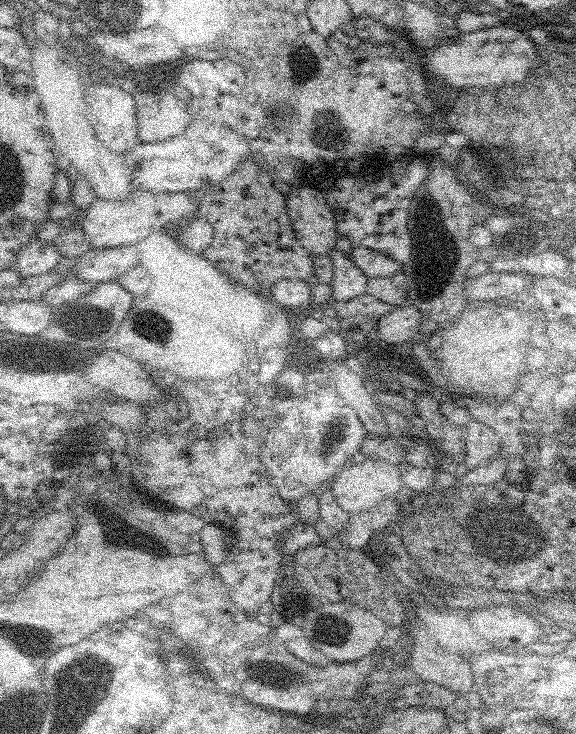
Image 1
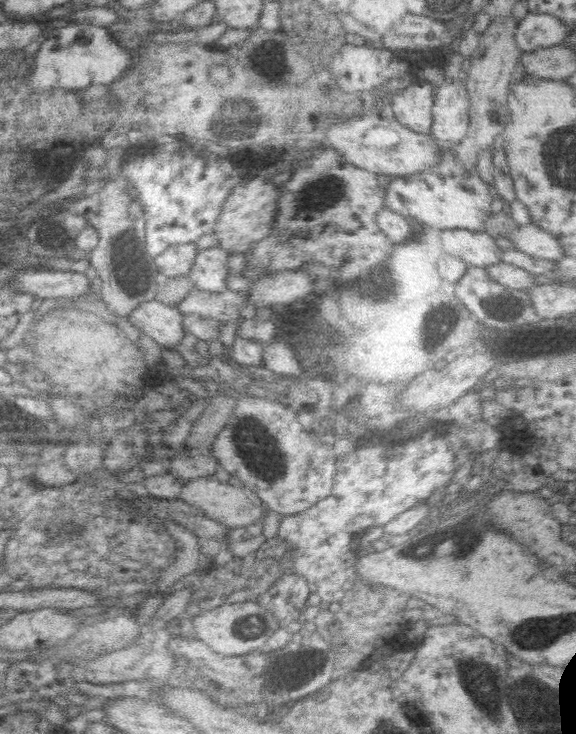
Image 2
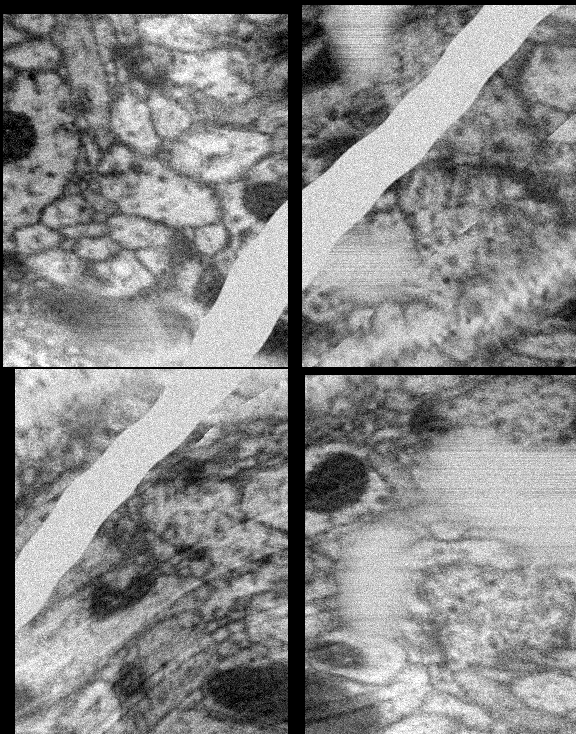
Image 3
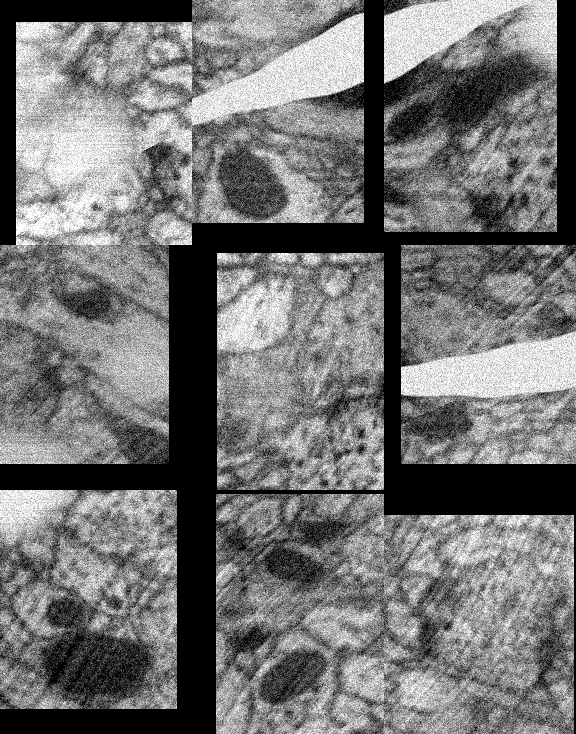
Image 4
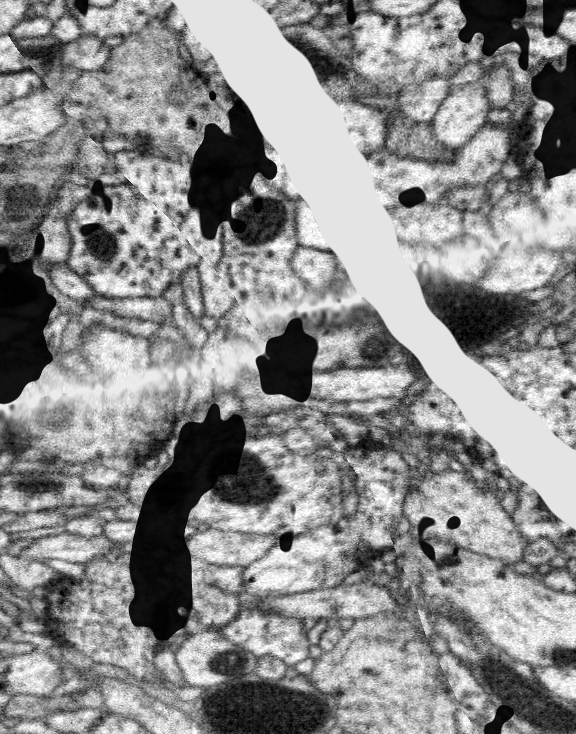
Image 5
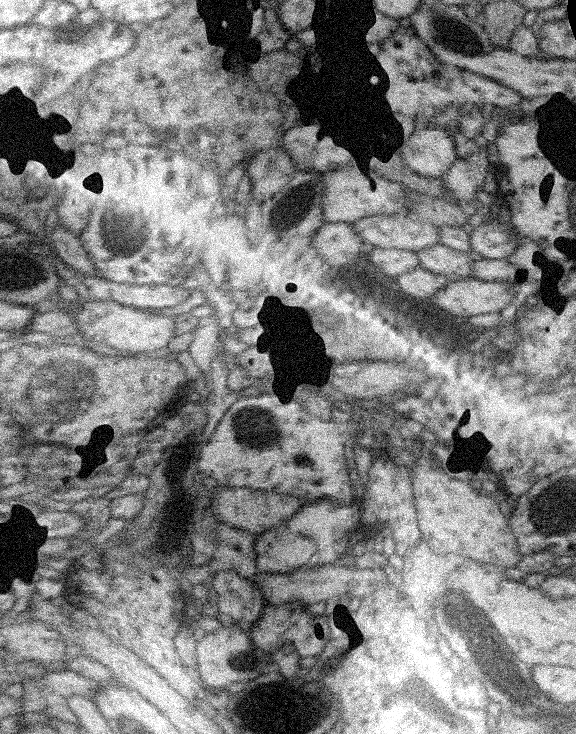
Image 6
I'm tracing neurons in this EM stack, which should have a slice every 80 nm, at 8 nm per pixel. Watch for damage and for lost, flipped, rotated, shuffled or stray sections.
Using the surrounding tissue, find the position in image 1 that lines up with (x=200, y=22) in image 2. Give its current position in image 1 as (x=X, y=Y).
(x=362, y=34)

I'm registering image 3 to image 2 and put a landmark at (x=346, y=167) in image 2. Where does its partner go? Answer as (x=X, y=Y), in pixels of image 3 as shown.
(x=244, y=177)

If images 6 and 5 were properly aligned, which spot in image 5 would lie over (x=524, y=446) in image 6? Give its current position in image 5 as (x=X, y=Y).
(x=558, y=404)

